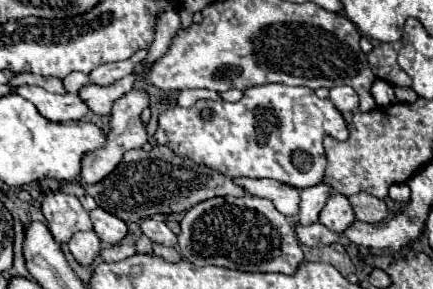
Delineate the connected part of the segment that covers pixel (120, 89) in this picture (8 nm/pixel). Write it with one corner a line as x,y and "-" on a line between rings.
131,73
131,75
119,79
115,85
109,85
109,87
87,85
87,87
81,89
79,97
87,103
87,107
95,115
109,115
113,101
119,99
121,95
125,95
127,91
131,91
133,85
135,85
135,79
137,79
137,73

